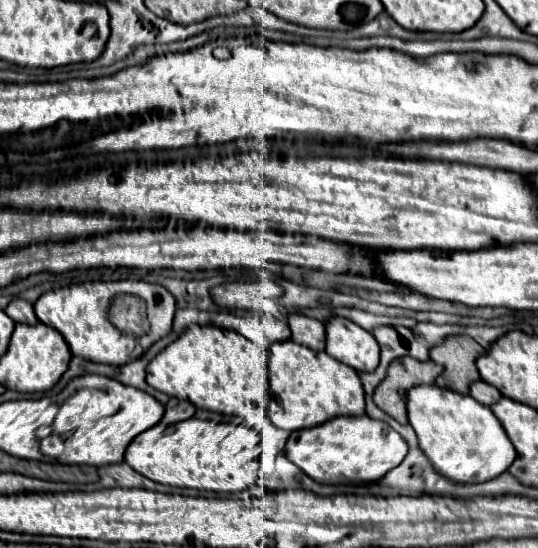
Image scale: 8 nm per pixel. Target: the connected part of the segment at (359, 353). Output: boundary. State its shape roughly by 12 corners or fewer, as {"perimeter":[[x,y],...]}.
{"perimeter":[[344,317],[326,323],[326,353],[358,373],[374,371],[372,333]]}

